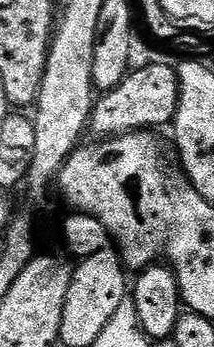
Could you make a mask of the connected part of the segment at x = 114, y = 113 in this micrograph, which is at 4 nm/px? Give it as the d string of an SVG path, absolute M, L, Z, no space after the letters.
M149 62L146 66L130 69L121 83L114 90L104 91L94 101L93 113L89 115L88 133L94 139L104 140L106 138L117 138L120 134L135 134L138 132L153 132L156 126L168 127L177 115L177 105L179 104L179 80L176 69L165 62Z

